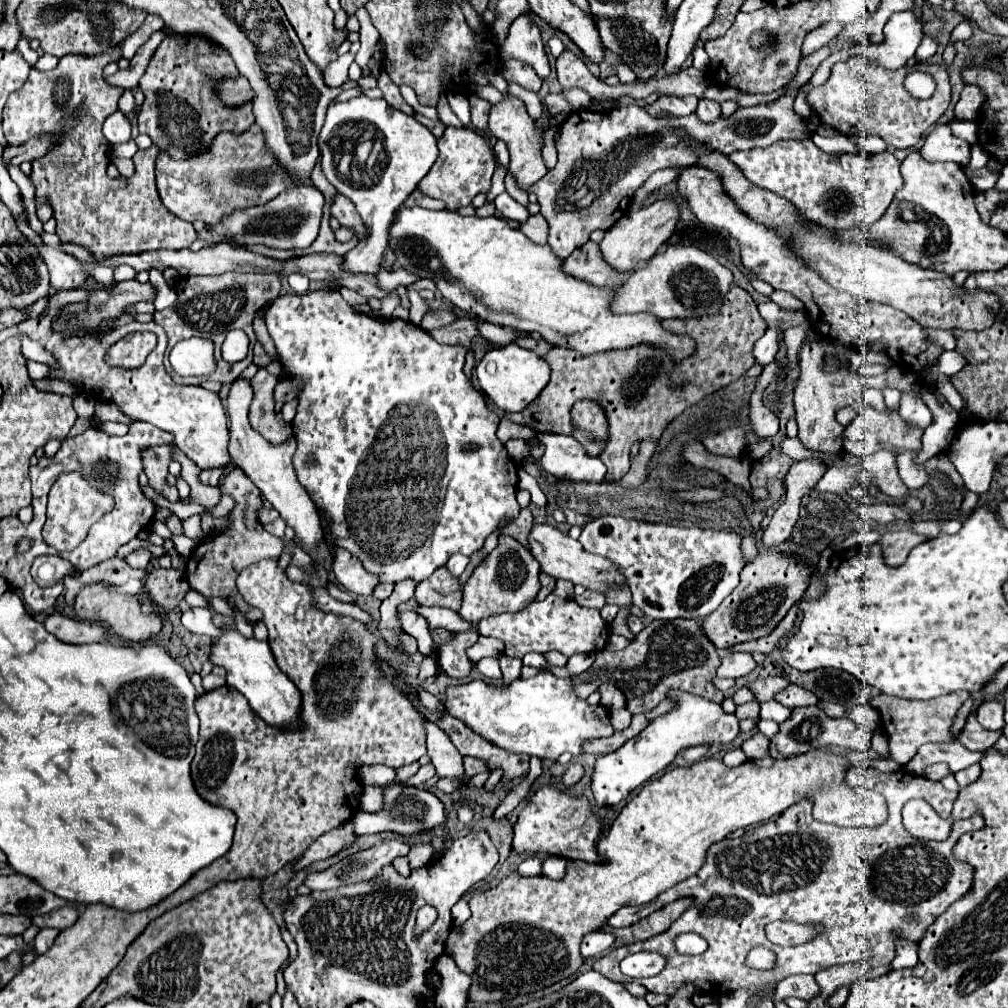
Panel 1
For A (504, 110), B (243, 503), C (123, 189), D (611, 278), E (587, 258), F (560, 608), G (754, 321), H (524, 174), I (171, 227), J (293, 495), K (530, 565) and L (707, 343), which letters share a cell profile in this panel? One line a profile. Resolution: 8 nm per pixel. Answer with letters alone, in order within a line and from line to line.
A H
B
C I
D E
F
G L
J
K

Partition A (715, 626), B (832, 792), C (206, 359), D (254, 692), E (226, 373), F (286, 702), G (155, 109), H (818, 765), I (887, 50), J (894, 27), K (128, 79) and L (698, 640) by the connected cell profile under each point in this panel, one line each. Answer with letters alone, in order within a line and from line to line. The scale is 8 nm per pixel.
A
B H
C
D F
E
G
I J
K
L

